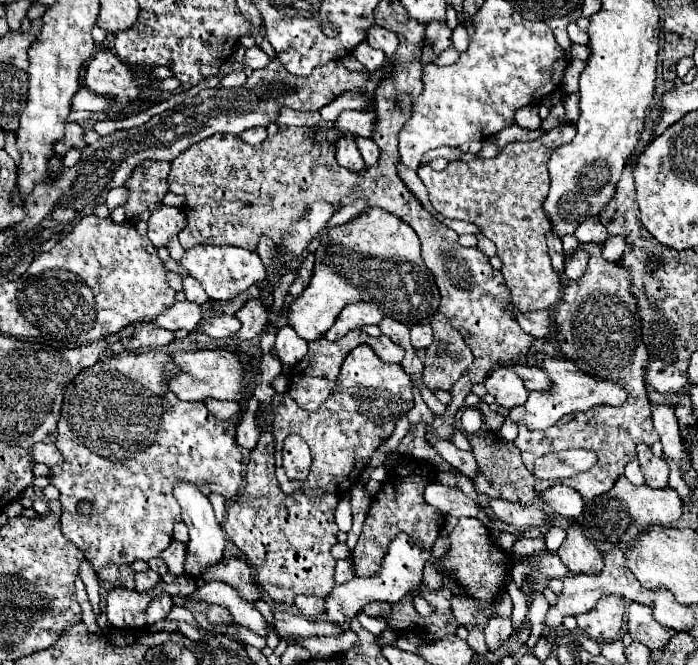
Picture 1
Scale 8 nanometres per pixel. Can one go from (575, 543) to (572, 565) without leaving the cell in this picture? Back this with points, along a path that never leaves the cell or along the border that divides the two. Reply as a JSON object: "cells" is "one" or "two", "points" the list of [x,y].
{"cells":"one","points":[[570,555]]}

